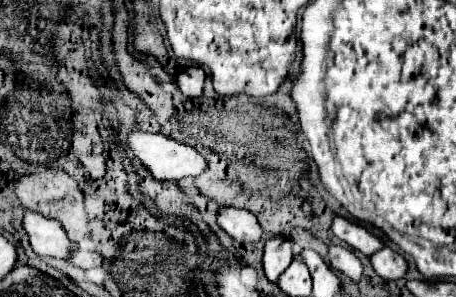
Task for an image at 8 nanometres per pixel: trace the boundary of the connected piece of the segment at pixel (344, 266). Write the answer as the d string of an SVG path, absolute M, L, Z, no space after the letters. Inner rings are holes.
M330 245L330 265L332 269L340 271L340 275L352 279L352 281L358 281L362 277L362 261L354 255L354 251L350 251L348 247L342 247L342 245Z

